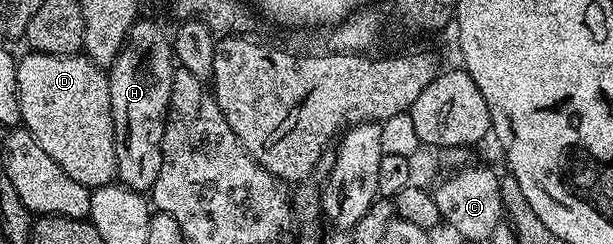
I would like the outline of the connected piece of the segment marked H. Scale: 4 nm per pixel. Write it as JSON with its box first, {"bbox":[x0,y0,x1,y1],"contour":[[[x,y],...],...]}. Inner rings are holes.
{"bbox":[108,20,175,191],"contour":[[[138,20],[133,23],[125,37],[125,47],[119,52],[113,65],[108,67],[109,95],[111,96],[111,120],[115,136],[116,181],[127,190],[152,191],[155,180],[159,180],[159,168],[163,168],[163,132],[165,117],[169,111],[169,97],[173,87],[175,59],[170,39],[153,22]]]}

